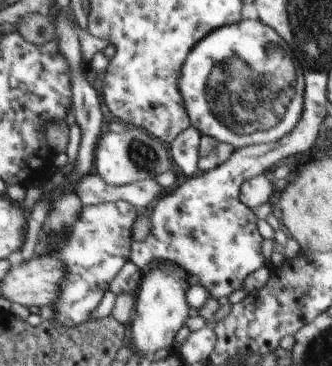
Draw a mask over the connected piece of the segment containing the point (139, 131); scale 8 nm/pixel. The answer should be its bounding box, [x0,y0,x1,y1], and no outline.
[94,126,174,186]

